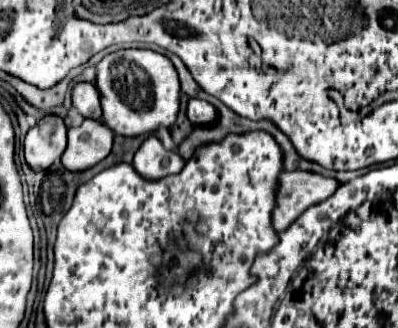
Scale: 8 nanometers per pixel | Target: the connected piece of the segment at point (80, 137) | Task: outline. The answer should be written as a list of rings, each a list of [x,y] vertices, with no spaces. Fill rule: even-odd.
[[[85,118],[81,126],[69,128],[69,144],[63,152],[63,166],[71,172],[81,172],[101,162],[113,144],[113,132],[101,120]]]

